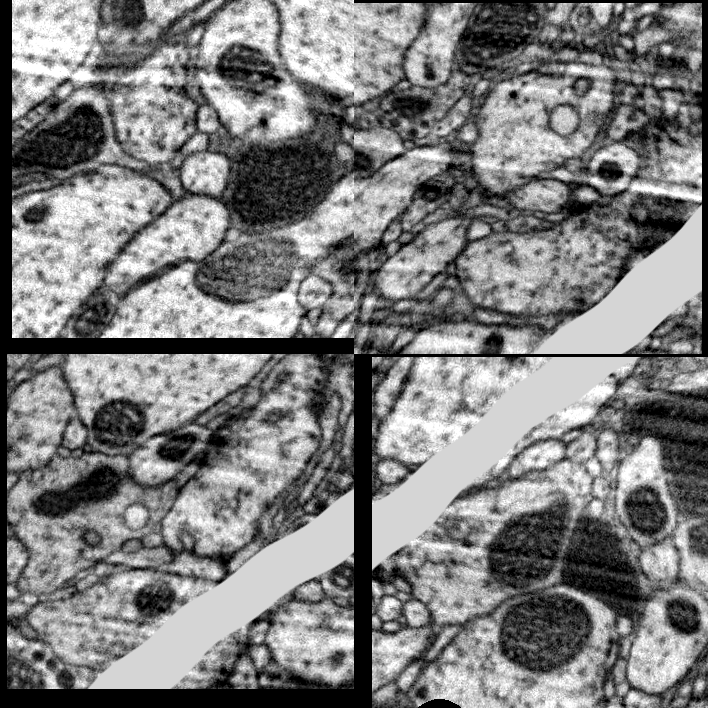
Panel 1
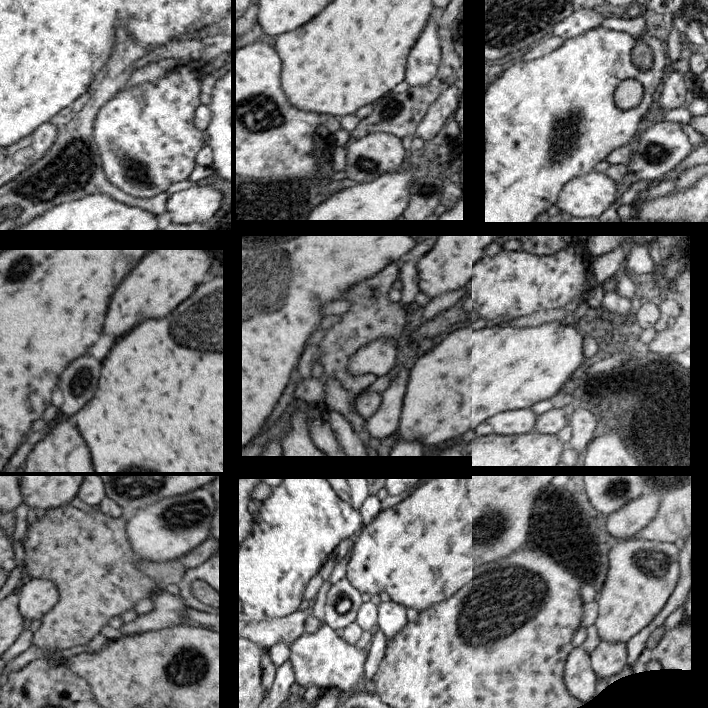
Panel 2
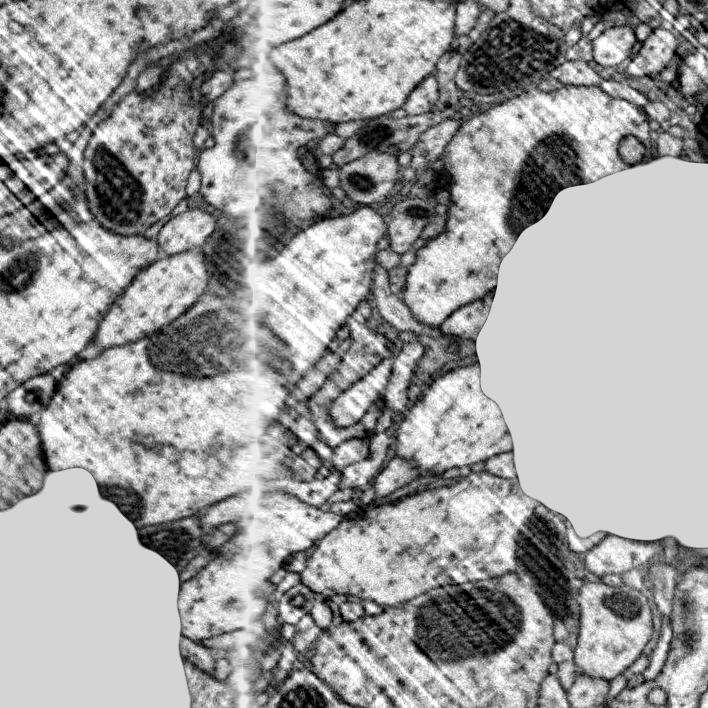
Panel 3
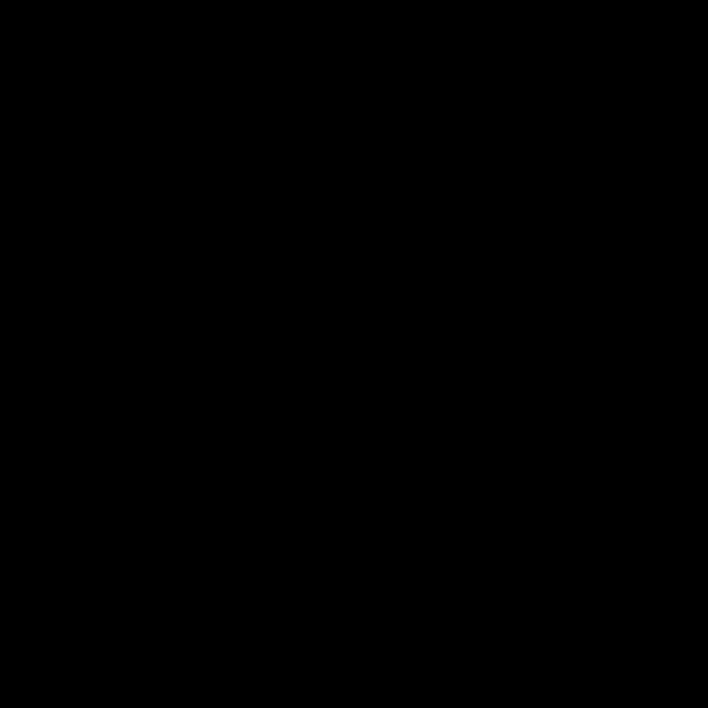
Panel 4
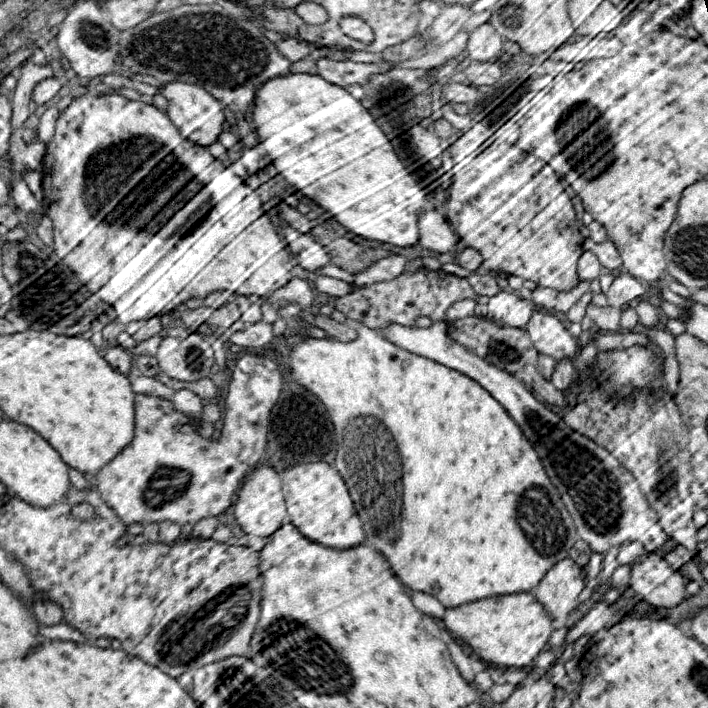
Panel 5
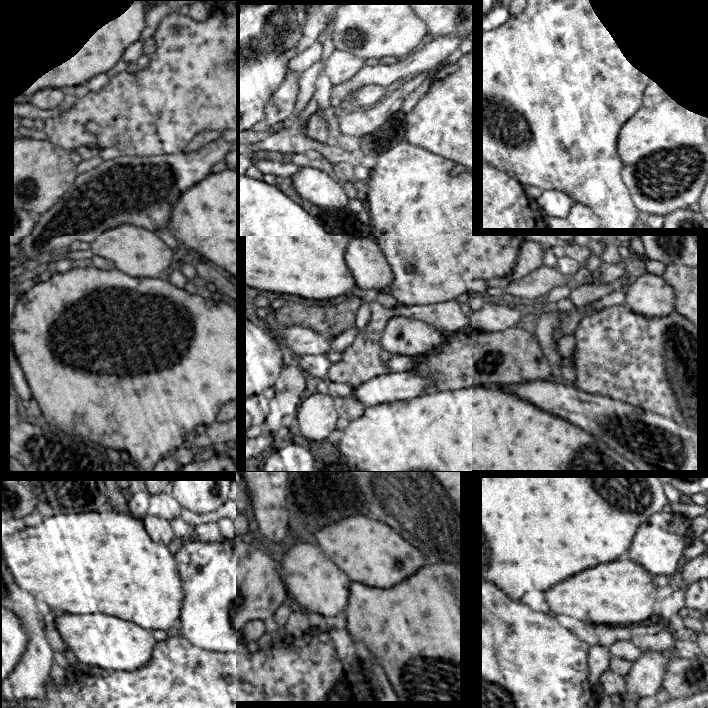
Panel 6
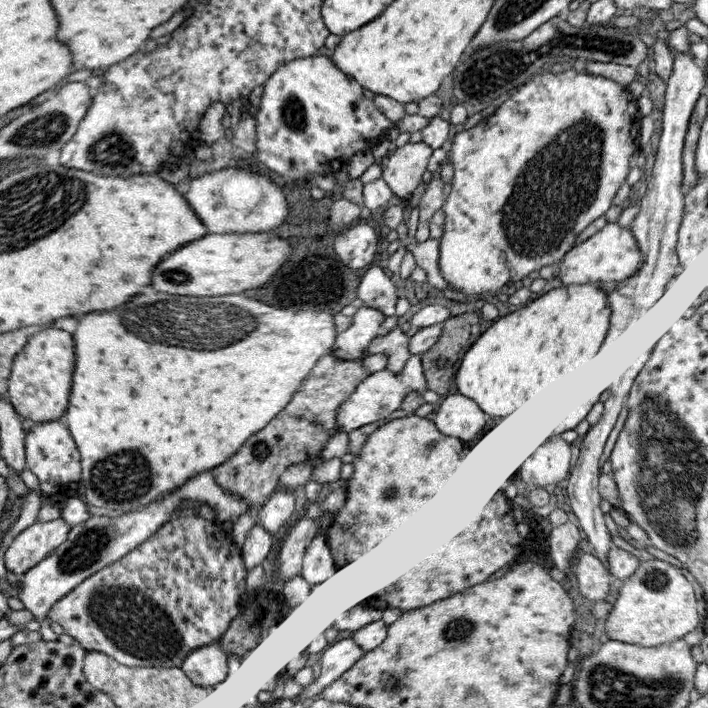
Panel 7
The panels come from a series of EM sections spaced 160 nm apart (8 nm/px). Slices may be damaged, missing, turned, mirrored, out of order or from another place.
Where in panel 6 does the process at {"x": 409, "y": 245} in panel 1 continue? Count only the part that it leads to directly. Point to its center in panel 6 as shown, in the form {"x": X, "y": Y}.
{"x": 170, "y": 361}

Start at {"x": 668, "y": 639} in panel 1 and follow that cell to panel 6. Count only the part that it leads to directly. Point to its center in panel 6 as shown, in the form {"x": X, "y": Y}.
{"x": 382, "y": 21}

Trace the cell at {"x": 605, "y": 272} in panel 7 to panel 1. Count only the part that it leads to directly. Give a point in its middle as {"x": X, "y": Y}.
{"x": 540, "y": 195}

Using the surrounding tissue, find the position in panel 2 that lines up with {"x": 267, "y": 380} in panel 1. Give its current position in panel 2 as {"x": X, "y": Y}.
{"x": 280, "y": 413}

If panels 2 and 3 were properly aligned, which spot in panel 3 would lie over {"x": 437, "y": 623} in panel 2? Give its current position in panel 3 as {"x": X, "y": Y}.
{"x": 393, "y": 630}

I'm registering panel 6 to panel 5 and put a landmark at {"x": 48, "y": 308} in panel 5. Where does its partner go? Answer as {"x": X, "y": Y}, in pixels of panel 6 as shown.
{"x": 59, "y": 494}

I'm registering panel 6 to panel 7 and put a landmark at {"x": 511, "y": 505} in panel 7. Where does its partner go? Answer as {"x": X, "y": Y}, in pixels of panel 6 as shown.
{"x": 375, "y": 199}

